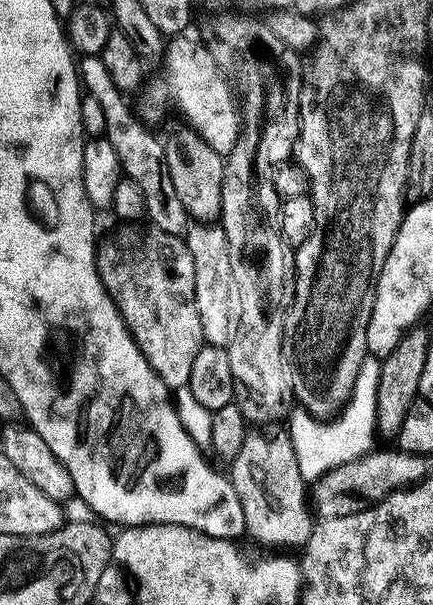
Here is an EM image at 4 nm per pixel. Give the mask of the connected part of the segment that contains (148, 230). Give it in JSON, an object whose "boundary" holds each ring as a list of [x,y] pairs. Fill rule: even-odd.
{"boundary":[[[122,224],[96,246],[98,275],[116,304],[134,343],[160,376],[162,383],[175,388],[189,385],[196,352],[204,344],[200,312],[196,308],[196,268],[192,268],[192,252],[188,252],[185,237],[169,234],[153,224]]]}

